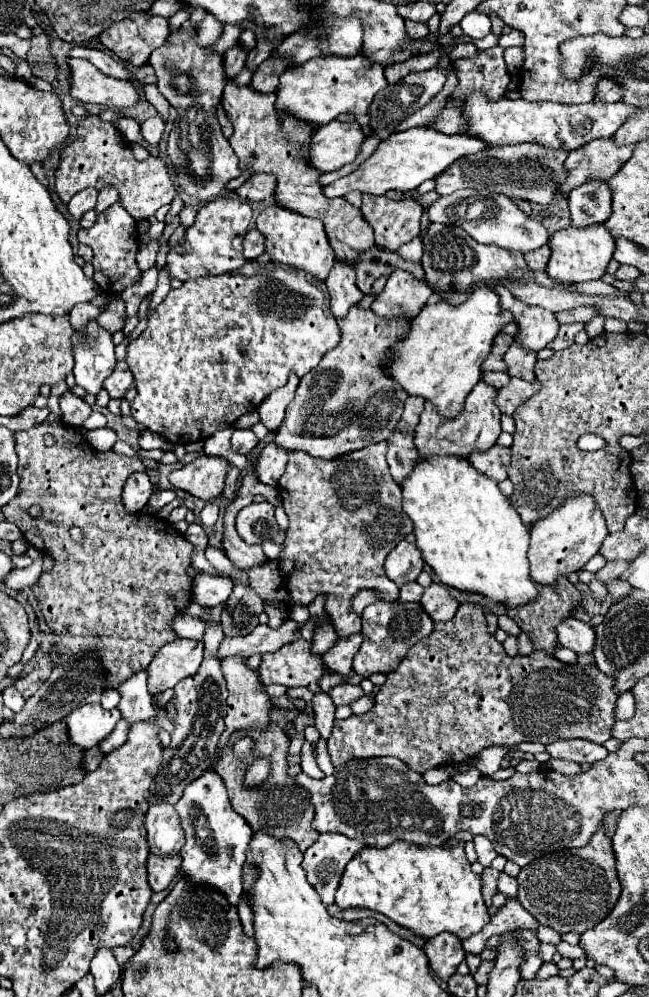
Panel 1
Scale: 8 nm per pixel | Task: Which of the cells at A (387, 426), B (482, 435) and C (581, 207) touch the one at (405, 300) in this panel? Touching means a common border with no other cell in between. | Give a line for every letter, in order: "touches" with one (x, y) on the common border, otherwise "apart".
A: touches (389, 316)
B: apart
C: apart

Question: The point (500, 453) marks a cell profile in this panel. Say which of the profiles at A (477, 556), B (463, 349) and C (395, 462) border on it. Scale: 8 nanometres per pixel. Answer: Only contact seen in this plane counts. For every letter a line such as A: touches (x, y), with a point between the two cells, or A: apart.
A: touches (482, 472)
B: apart
C: apart

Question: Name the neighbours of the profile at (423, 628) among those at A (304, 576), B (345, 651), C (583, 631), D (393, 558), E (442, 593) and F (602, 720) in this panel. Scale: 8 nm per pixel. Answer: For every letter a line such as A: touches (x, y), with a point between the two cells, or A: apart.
A: touches (389, 601)
B: touches (357, 650)
C: apart
D: apart
E: touches (426, 611)
F: touches (411, 648)

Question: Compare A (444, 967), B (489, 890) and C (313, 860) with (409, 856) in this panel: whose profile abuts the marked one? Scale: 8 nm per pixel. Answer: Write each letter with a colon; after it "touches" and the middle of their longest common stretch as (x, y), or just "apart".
A: touches (448, 932)
B: touches (482, 892)
C: touches (344, 871)

